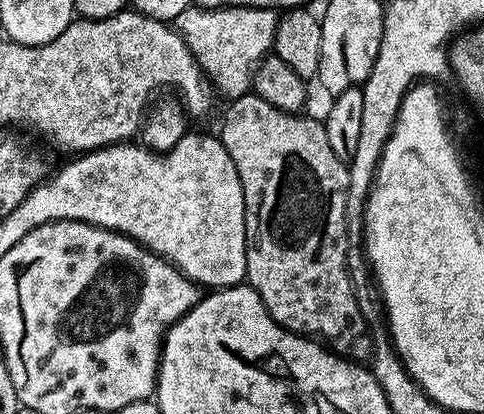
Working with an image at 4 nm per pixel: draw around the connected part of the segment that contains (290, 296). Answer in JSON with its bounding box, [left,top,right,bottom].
[220,91,376,362]

